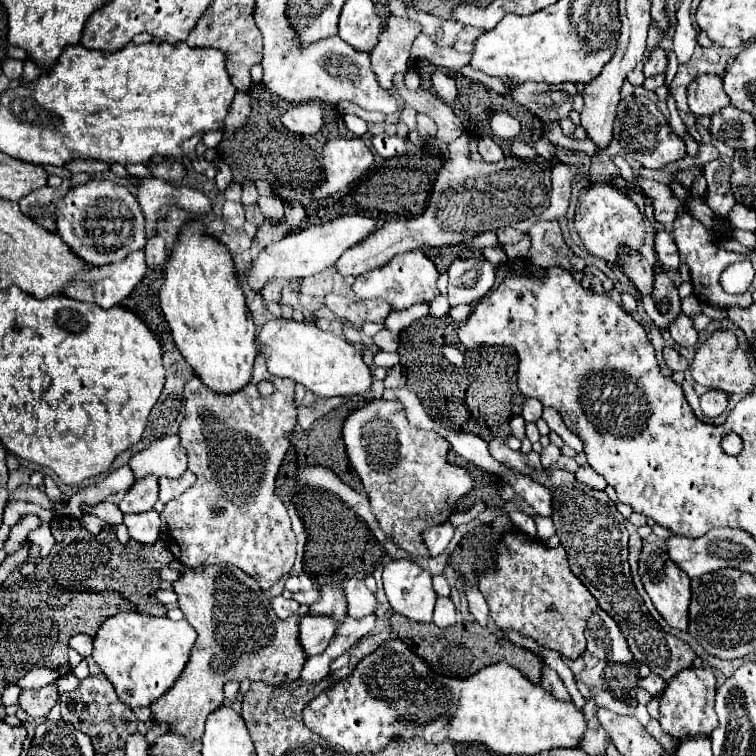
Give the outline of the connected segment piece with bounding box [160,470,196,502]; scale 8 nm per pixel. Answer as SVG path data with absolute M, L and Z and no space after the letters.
M186 470L176 480L172 480L172 478L160 478L160 502L168 502L170 498L176 498L184 490L188 490L194 482L196 482L196 476L190 470Z

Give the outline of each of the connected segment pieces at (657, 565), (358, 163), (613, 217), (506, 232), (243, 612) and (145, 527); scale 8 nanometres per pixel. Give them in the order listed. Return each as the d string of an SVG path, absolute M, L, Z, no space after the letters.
M646 542L640 554L640 578L642 584L654 604L654 608L660 612L660 616L676 630L686 632L688 630L688 606L690 606L690 578L670 562L670 556L666 554L664 546L658 542Z
M360 138L330 140L322 146L322 178L314 188L314 198L322 200L352 187L374 162L372 152Z
M592 186L580 192L578 196L578 208L576 208L576 230L588 248L588 252L596 258L616 262L618 260L618 246L626 242L628 246L634 246L640 250L644 244L644 224L642 214L636 208L636 204L622 192L618 192L612 186Z
M500 228L500 230L496 230L496 236L498 236L498 242L500 244L514 244L514 242L518 242L520 238L522 238L522 232L520 230L516 230L516 228Z
M200 566L198 570L184 568L182 576L174 582L174 592L178 594L180 610L184 612L186 620L196 628L198 642L194 644L194 650L190 654L190 666L182 672L182 678L174 684L174 690L162 698L162 702L154 702L152 714L156 722L168 722L170 730L176 734L186 734L190 738L200 738L204 732L204 722L212 710L222 706L224 692L222 686L228 680L262 680L268 684L284 684L294 682L300 678L302 666L308 660L298 634L300 634L300 616L308 614L308 606L302 606L296 616L290 616L286 620L280 620L270 600L262 594L260 586L242 570L234 570L234 566Z
M148 510L142 514L124 516L124 524L130 532L130 538L142 544L152 544L160 536L160 518L156 510Z

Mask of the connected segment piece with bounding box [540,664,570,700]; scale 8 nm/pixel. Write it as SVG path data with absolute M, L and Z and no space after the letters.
M546 664L542 666L542 678L540 678L540 684L542 684L546 690L550 690L556 698L570 700L570 694L566 692L564 682L562 682L562 680L560 680L560 676L558 676L552 668L548 668Z

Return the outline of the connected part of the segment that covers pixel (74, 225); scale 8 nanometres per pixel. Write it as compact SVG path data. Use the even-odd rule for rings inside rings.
M90 180L88 184L70 188L62 202L58 202L56 226L56 234L64 244L90 266L120 262L130 252L142 250L146 244L144 214L136 198L126 186L118 186L110 180Z

